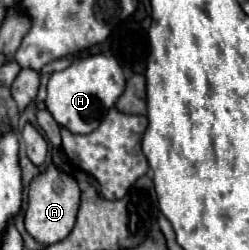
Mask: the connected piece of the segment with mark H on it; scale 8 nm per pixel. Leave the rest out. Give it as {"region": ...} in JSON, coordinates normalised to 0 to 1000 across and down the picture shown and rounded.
{"region":[[[382,216],[349,232],[301,232],[261,280],[213,288],[189,328],[189,440],[229,496],[277,512],[293,536],[373,528],[438,432],[502,360],[502,304],[478,248],[454,224]]]}

